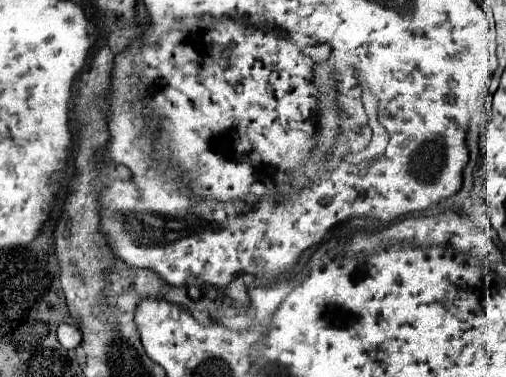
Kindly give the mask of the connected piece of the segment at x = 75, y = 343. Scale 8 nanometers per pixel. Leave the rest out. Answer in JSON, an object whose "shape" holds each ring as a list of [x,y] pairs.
{"shape":[[[59,325],[57,337],[65,349],[75,349],[81,345],[81,329],[77,325]]]}

